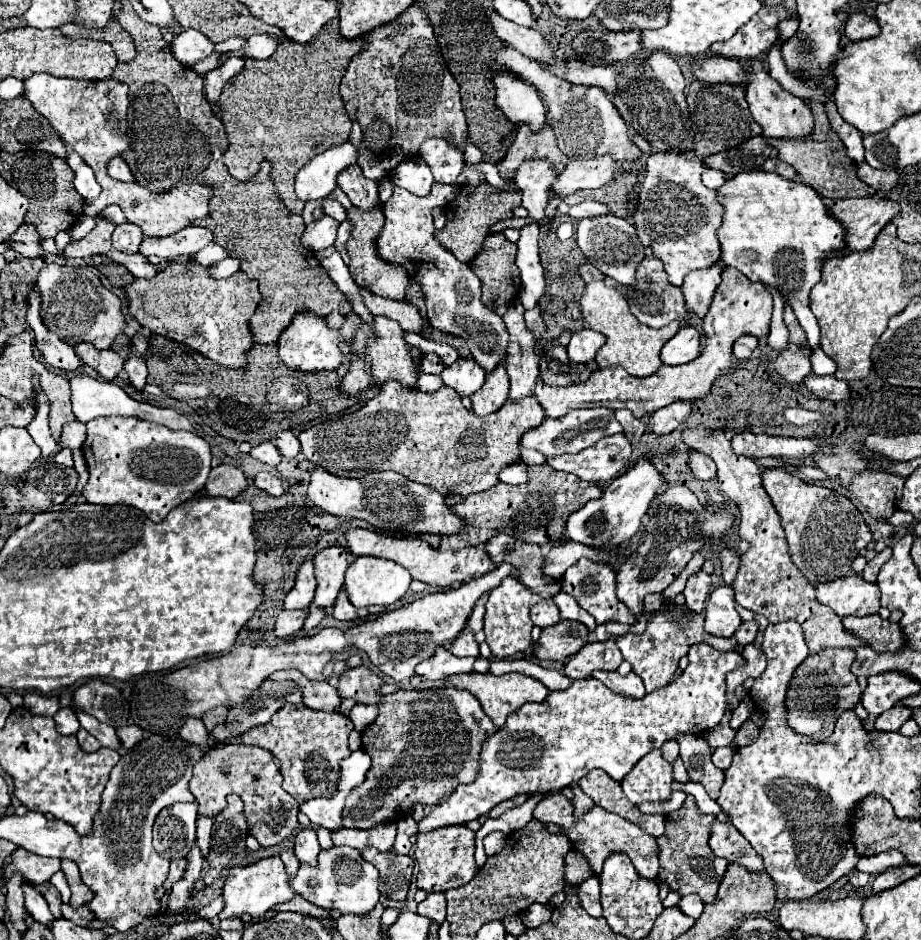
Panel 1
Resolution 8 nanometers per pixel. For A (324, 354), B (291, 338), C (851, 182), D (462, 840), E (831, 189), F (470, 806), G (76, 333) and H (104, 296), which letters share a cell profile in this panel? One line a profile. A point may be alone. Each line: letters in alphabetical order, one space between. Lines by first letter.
A B
C E
D
F
G H

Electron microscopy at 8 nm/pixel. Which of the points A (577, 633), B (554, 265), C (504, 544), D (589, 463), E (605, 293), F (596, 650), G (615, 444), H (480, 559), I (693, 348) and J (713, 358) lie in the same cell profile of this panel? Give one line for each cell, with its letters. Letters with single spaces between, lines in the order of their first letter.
A
B
C
D G
E
F
H
I
J

